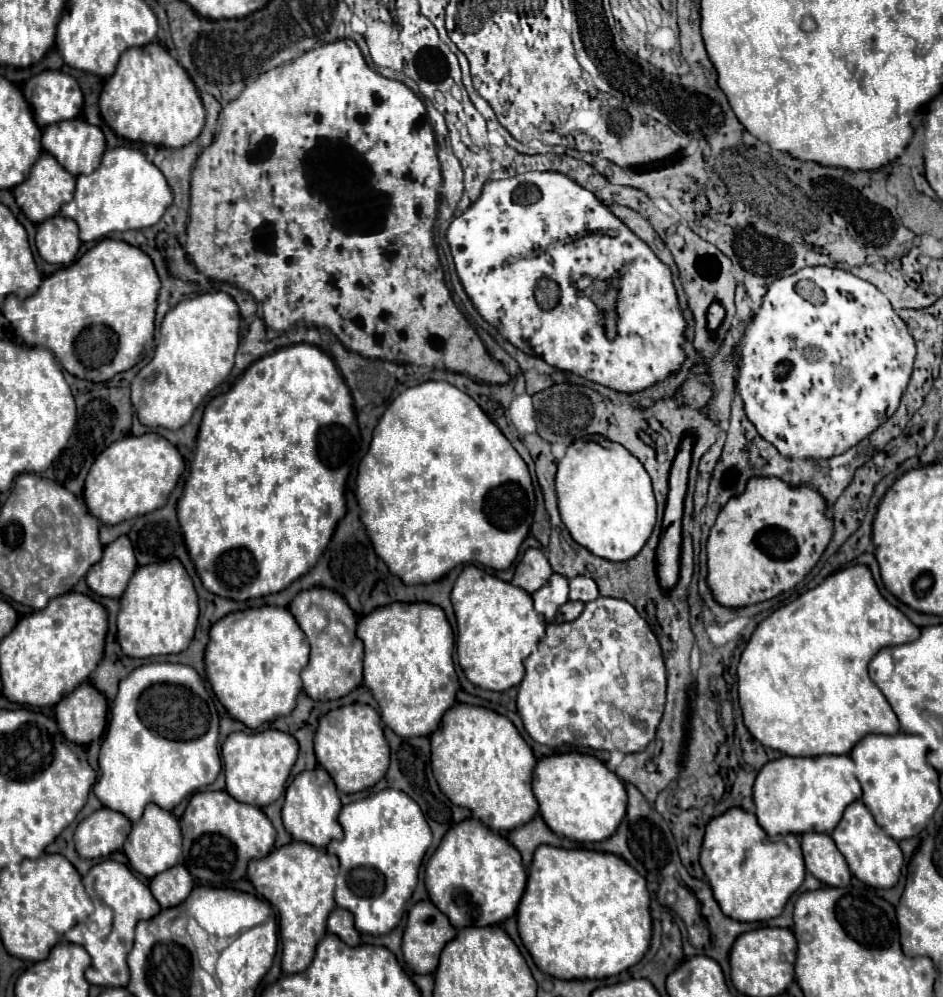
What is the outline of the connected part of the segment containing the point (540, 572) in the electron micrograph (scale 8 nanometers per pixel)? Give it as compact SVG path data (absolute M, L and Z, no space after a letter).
M527 549L521 563L515 569L513 585L527 593L535 593L537 589L541 589L541 585L545 585L545 581L549 581L551 575L553 571L543 551Z

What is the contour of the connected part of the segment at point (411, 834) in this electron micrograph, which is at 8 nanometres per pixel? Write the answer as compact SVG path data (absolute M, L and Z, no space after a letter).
M383 789L373 797L345 805L337 821L343 829L343 839L331 841L325 849L337 855L341 865L335 903L353 915L357 931L385 935L397 927L405 903L415 891L421 861L431 845L431 829L419 805L407 793L395 789Z

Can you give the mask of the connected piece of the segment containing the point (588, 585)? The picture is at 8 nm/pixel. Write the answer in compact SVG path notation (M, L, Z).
M573 577L569 579L569 599L571 601L595 601L599 597L599 589L591 577Z

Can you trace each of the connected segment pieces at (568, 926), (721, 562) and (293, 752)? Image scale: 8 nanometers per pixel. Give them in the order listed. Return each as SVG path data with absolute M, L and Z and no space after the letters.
M541 845L537 847L535 855L533 855L533 863L529 867L529 879L527 879L527 889L525 895L519 903L517 909L517 925L519 925L519 935L523 945L527 947L527 951L531 953L535 965L551 977L561 977L563 981L573 981L577 977L581 979L605 979L611 975L619 975L623 969L629 969L631 965L639 963L641 957L645 955L649 941L651 941L651 915L649 915L649 893L645 887L645 879L629 865L625 863L621 857L611 855L611 853L597 853L597 851L587 851L587 849L559 849L559 847L551 847L551 845Z
M753 477L749 483L747 483L747 489L743 495L739 495L737 499L731 499L719 513L711 533L709 533L709 541L707 541L707 585L711 589L711 595L713 599L723 605L723 607L729 607L729 609L741 609L741 607L749 607L749 605L755 605L755 603L763 603L763 601L769 601L773 597L777 597L779 593L785 593L789 589L793 589L813 567L815 563L819 561L819 557L823 555L825 547L829 545L831 541L831 535L833 535L833 521L831 517L827 515L827 505L825 505L825 499L811 487L801 487L801 489L793 489L789 487L787 483L783 483L781 479L777 477L769 477L769 479L757 479Z
M265 729L261 733L231 733L221 747L221 757L225 763L227 793L247 805L267 807L285 793L285 781L297 759L297 741L283 731Z

